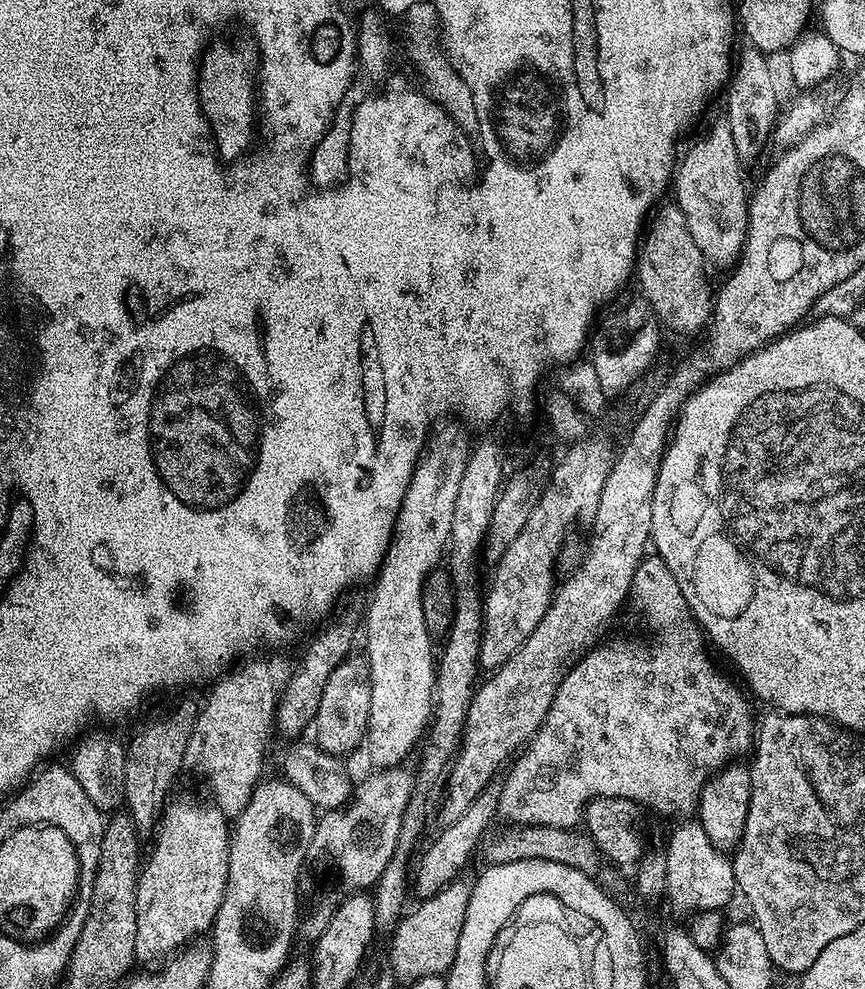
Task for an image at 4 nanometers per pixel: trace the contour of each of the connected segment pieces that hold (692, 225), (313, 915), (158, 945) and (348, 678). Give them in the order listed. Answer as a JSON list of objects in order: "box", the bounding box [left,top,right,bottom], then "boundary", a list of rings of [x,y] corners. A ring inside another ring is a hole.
[{"box":[672,114,748,267],"boundary":[[[720,114],[710,124],[710,132],[692,141],[681,151],[673,171],[672,196],[674,203],[682,210],[692,239],[709,265],[731,267],[743,253],[748,233],[748,190],[742,182],[742,161],[731,137],[730,124]]]},{"box":[307,766,414,924],"boundary":[[[397,766],[373,771],[373,776],[368,776],[361,784],[359,781],[355,785],[351,800],[343,808],[325,811],[317,819],[314,838],[310,842],[308,851],[308,860],[316,863],[320,868],[333,868],[336,871],[336,880],[330,881],[321,890],[320,896],[312,900],[312,908],[307,915],[310,919],[316,920],[316,924],[324,924],[324,920],[330,920],[343,897],[371,889],[378,882],[378,878],[382,878],[382,870],[386,870],[386,862],[390,862],[390,858],[396,853],[404,811],[412,801],[414,776],[413,773],[411,776],[406,769],[407,767]]]},{"box":[134,800,230,960],"boundary":[[[176,800],[165,804],[164,812],[160,815],[160,823],[154,833],[156,841],[152,844],[152,849],[147,849],[146,859],[143,861],[140,874],[136,878],[136,921],[138,922],[138,934],[134,938],[134,950],[136,960],[160,960],[171,957],[185,946],[193,943],[197,938],[203,937],[216,922],[216,915],[222,906],[222,898],[226,890],[228,881],[228,841],[230,839],[230,822],[224,815],[221,808],[215,802],[203,804],[200,800]]]},{"box":[314,654,370,758],"boundary":[[[353,654],[347,656],[330,678],[326,678],[326,686],[322,690],[322,702],[318,702],[318,714],[314,721],[316,737],[314,743],[322,751],[330,753],[332,756],[341,758],[347,757],[347,752],[352,752],[356,747],[365,743],[368,735],[368,719],[370,718],[370,670],[367,659],[363,655]]]}]

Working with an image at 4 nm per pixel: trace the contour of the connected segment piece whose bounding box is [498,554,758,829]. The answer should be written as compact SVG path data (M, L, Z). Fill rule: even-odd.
M655 554L645 555L638 566L638 570L634 570L630 604L636 607L637 614L644 619L644 624L648 627L649 634L652 635L648 640L648 644L635 644L632 640L618 640L614 644L604 645L601 643L599 646L593 647L587 654L581 655L565 671L564 681L558 686L556 697L542 722L542 726L532 735L532 739L519 753L518 759L511 765L511 768L513 768L508 777L506 777L507 774L503 777L503 780L505 779L504 784L499 785L500 811L498 816L501 821L504 819L504 822L512 826L529 824L530 826L554 826L555 828L575 829L581 823L584 809L588 807L588 803L598 798L626 798L634 801L637 806L643 806L645 809L647 809L646 807L653 808L654 811L661 812L664 816L680 816L678 818L684 818L695 813L696 806L700 803L702 790L711 776L715 776L728 764L744 758L744 755L747 757L753 751L758 731L758 720L757 717L752 717L752 708L748 705L749 697L747 695L744 697L712 665L712 660L708 657L707 650L704 649L704 644L706 645L705 633L700 625L696 623L696 617L693 616L690 606L678 586L678 578L674 578L674 574L670 574L670 566L666 566L666 562L661 556Z

